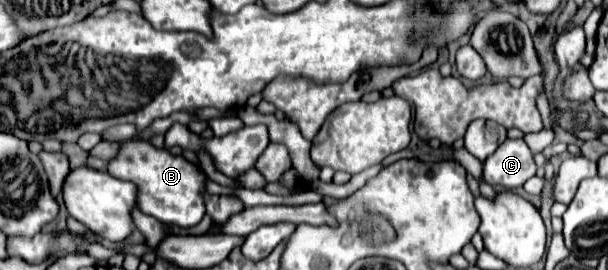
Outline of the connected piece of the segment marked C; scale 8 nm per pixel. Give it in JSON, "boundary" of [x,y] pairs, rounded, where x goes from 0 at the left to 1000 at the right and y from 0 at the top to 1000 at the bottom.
{"boundary":[[[834,511],[798,600],[794,600],[794,659],[808,689],[821,689],[827,704],[844,704],[860,689],[873,652],[880,652],[883,615],[877,593],[877,563],[860,519]]]}

